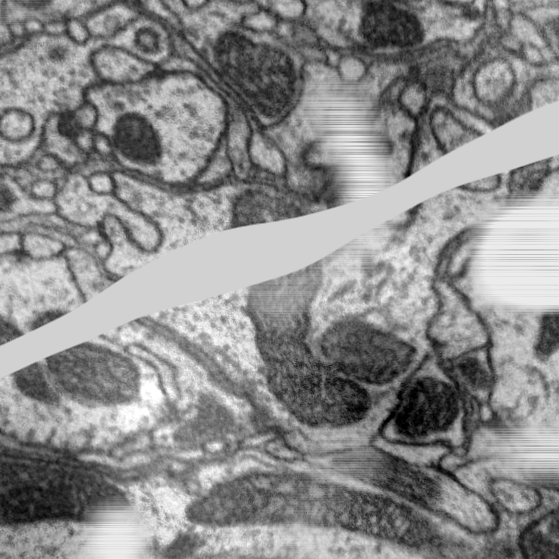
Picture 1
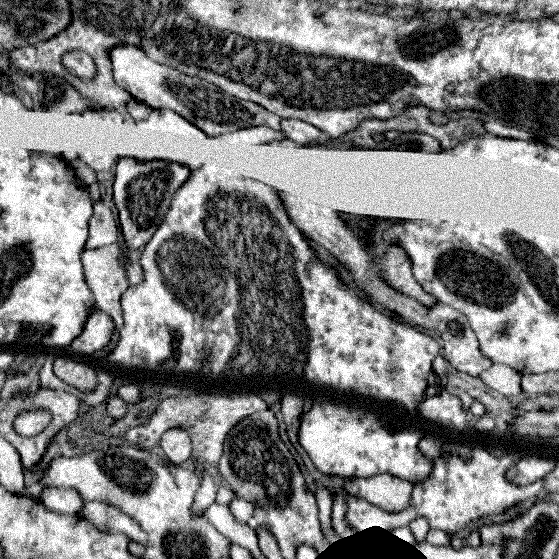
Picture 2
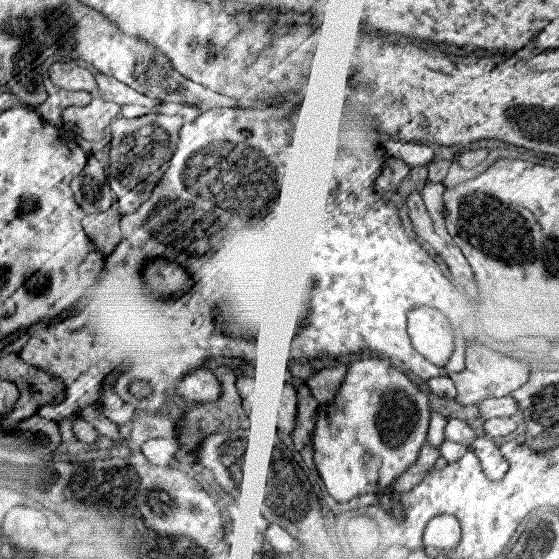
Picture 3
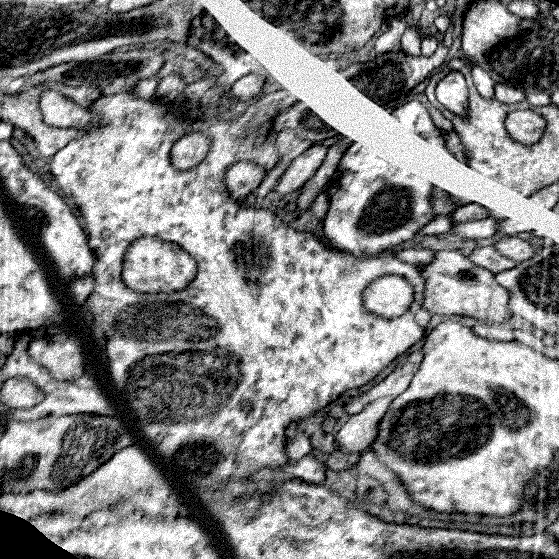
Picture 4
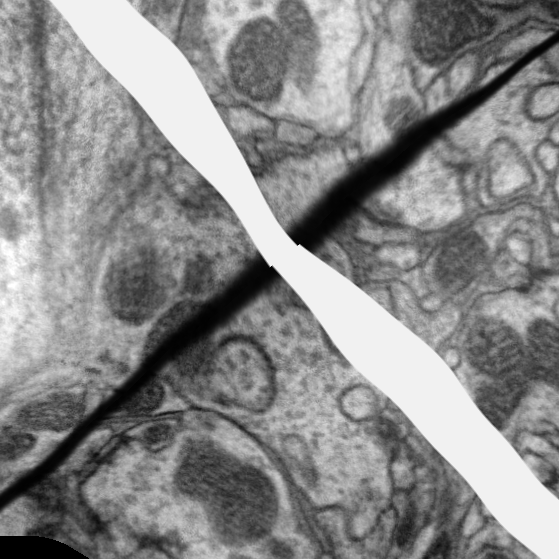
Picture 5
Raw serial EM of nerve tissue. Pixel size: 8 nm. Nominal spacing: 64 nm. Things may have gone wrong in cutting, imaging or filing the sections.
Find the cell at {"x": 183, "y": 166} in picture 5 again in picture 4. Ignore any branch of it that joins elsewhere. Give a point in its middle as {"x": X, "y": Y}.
{"x": 298, "y": 443}

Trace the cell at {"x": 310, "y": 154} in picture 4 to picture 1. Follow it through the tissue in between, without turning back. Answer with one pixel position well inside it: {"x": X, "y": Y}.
{"x": 265, "y": 154}

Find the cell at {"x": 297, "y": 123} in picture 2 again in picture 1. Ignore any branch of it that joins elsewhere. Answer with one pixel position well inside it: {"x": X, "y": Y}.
{"x": 278, "y": 448}

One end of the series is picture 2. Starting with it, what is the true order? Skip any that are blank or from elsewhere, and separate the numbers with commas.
2, 1, 3, 4, 5

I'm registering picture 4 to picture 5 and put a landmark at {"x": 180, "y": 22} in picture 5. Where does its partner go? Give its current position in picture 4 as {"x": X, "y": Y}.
{"x": 426, "y": 526}

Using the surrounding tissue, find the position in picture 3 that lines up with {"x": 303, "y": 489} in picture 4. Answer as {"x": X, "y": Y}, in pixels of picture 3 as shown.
{"x": 427, "y": 141}

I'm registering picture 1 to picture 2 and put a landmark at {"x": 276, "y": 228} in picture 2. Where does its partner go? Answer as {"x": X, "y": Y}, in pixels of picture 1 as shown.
{"x": 290, "y": 400}

